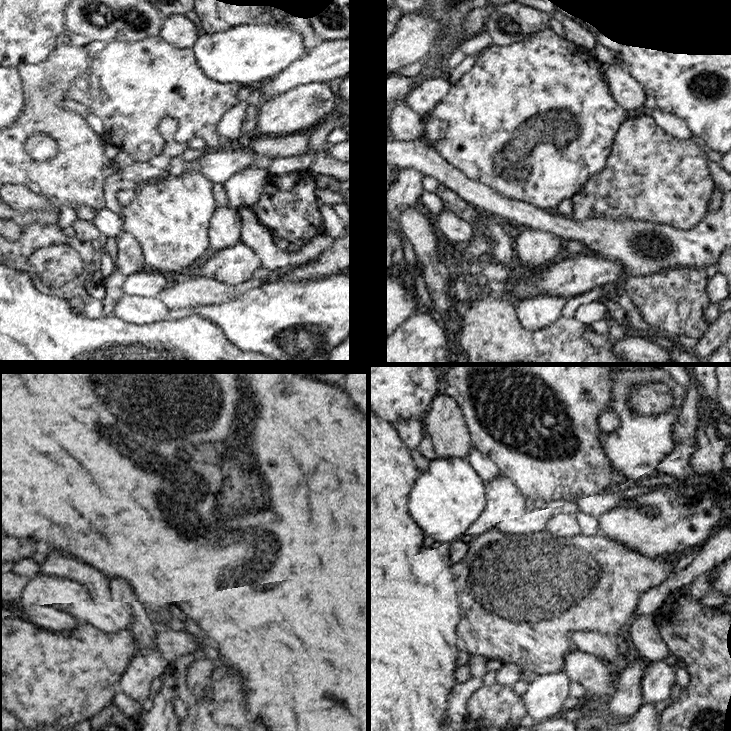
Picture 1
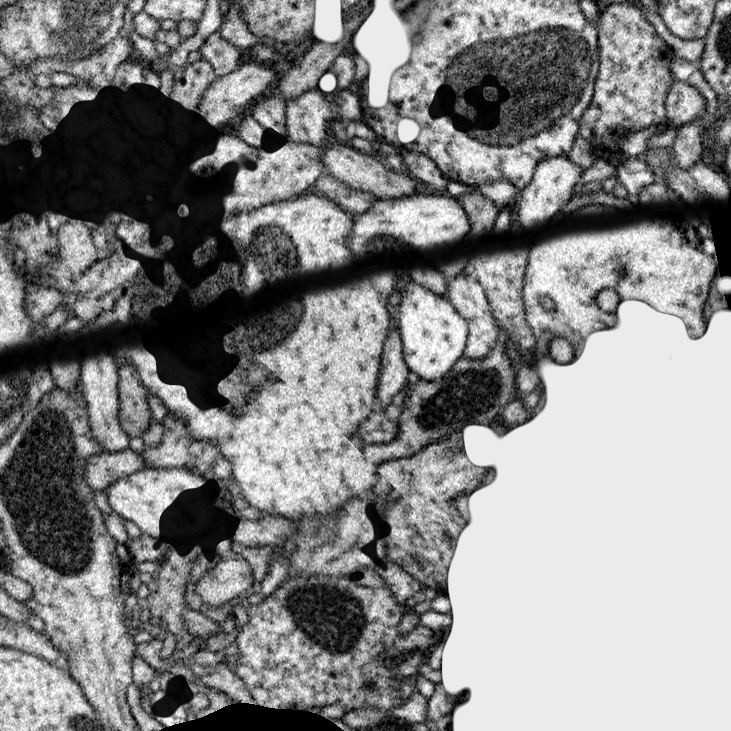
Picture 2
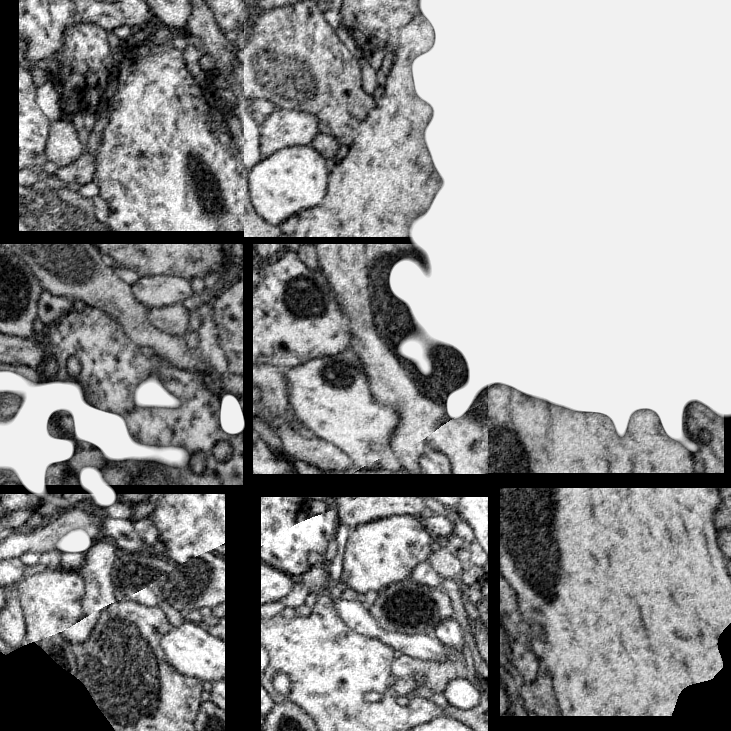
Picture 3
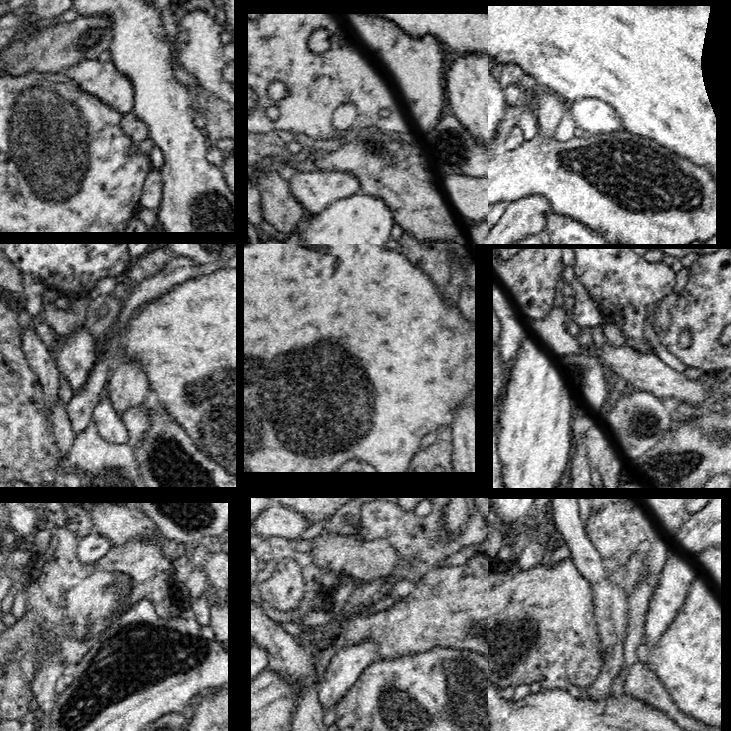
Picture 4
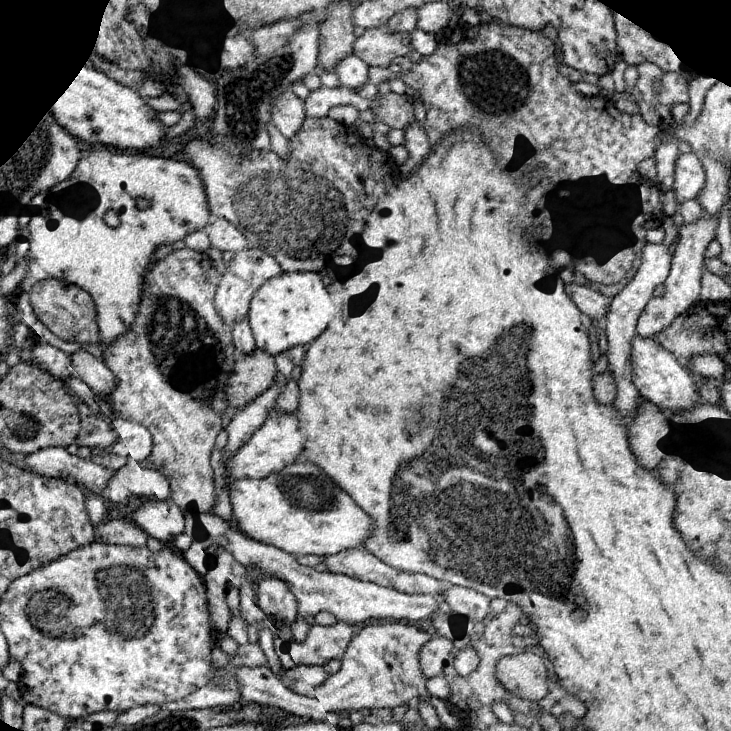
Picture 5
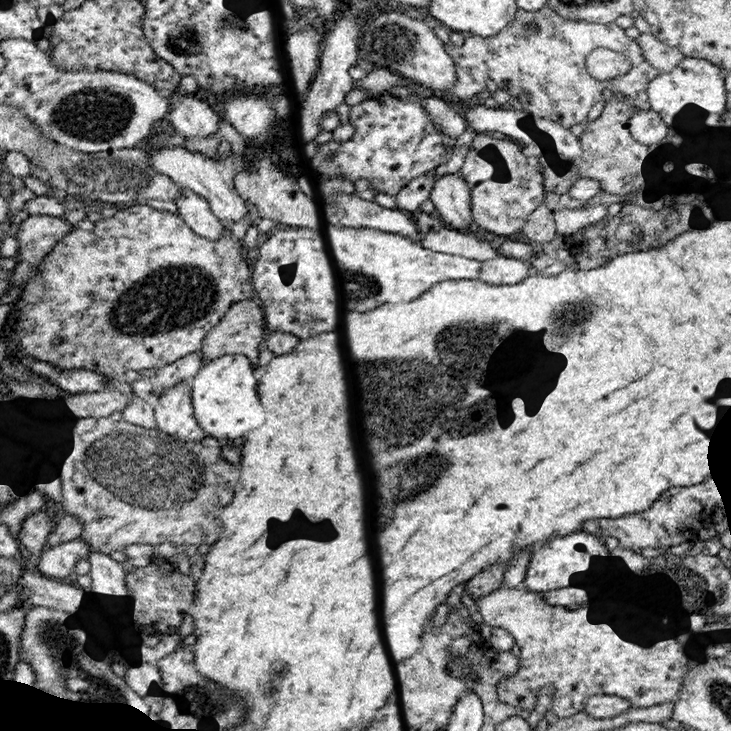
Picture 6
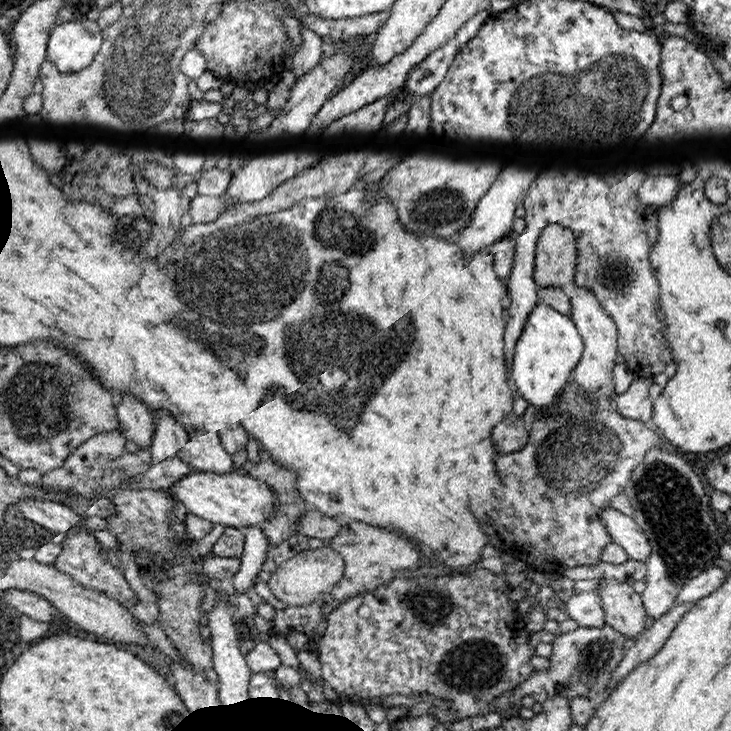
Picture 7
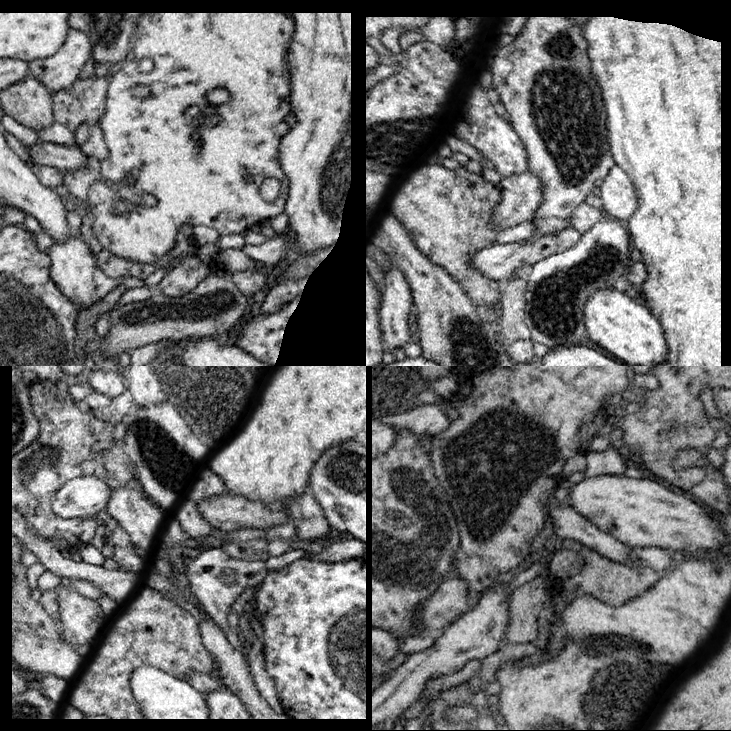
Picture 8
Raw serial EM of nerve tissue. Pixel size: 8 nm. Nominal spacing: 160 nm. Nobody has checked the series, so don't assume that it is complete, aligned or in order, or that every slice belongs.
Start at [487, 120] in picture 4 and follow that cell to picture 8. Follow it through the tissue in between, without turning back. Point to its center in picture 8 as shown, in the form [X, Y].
[617, 321]

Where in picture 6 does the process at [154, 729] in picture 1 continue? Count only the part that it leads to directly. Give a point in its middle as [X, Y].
[465, 721]

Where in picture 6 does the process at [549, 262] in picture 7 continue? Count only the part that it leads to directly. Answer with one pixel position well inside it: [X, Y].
[240, 329]

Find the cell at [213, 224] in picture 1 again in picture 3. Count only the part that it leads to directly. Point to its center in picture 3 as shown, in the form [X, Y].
[365, 506]

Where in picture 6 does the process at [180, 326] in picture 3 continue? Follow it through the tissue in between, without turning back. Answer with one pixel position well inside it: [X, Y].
[213, 179]

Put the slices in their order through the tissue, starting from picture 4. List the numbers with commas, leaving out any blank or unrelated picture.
4, 8, 2, 7, 5, 1, 6, 3

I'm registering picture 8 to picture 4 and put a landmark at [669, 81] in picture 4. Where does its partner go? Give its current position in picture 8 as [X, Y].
[676, 125]

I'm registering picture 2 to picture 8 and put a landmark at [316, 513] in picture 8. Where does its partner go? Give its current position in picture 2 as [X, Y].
[393, 198]

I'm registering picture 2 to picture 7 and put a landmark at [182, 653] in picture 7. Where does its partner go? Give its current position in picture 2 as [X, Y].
[86, 659]

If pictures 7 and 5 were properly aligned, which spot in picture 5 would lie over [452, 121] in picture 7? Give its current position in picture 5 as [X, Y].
[214, 649]

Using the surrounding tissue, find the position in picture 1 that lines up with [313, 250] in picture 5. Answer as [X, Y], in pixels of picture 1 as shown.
[483, 552]

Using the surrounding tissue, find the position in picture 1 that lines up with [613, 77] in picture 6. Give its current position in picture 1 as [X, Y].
[84, 100]

